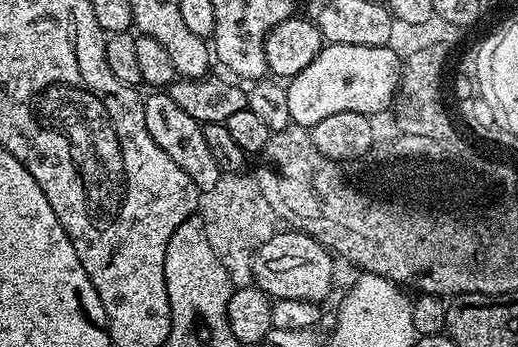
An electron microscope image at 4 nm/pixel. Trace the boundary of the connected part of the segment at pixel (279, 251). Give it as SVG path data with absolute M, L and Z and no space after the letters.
M289 228L288 236L259 246L252 260L254 285L275 300L288 298L319 304L322 298L331 294L331 285L335 282L335 263L332 252L326 250L316 238Z

